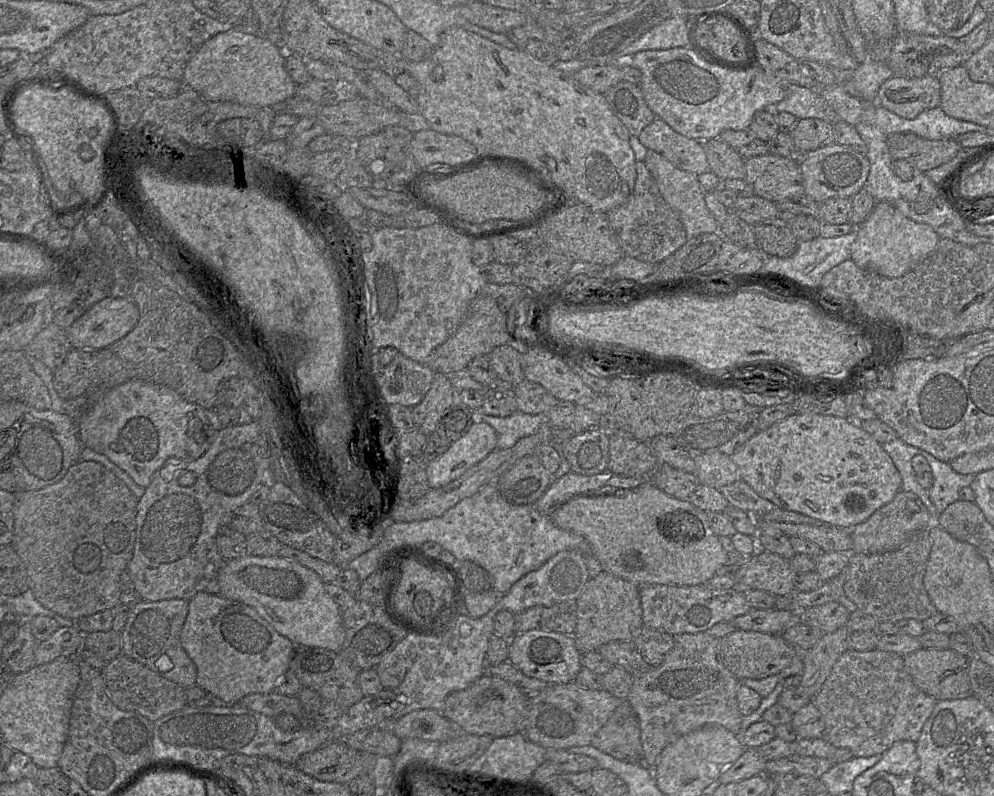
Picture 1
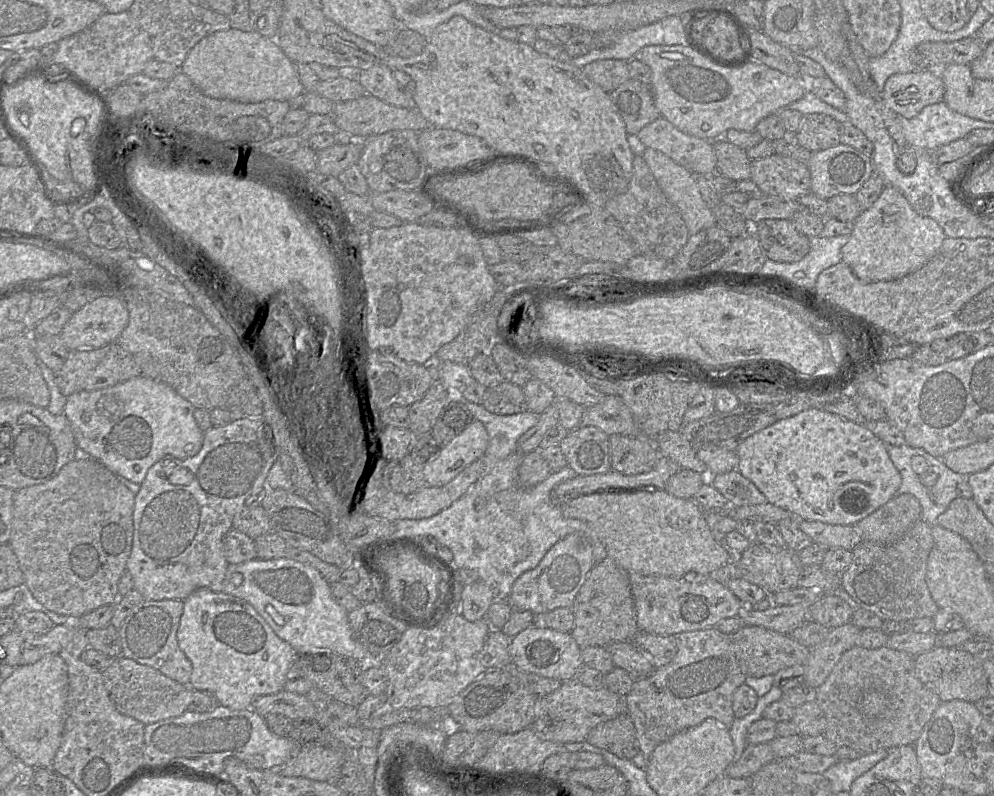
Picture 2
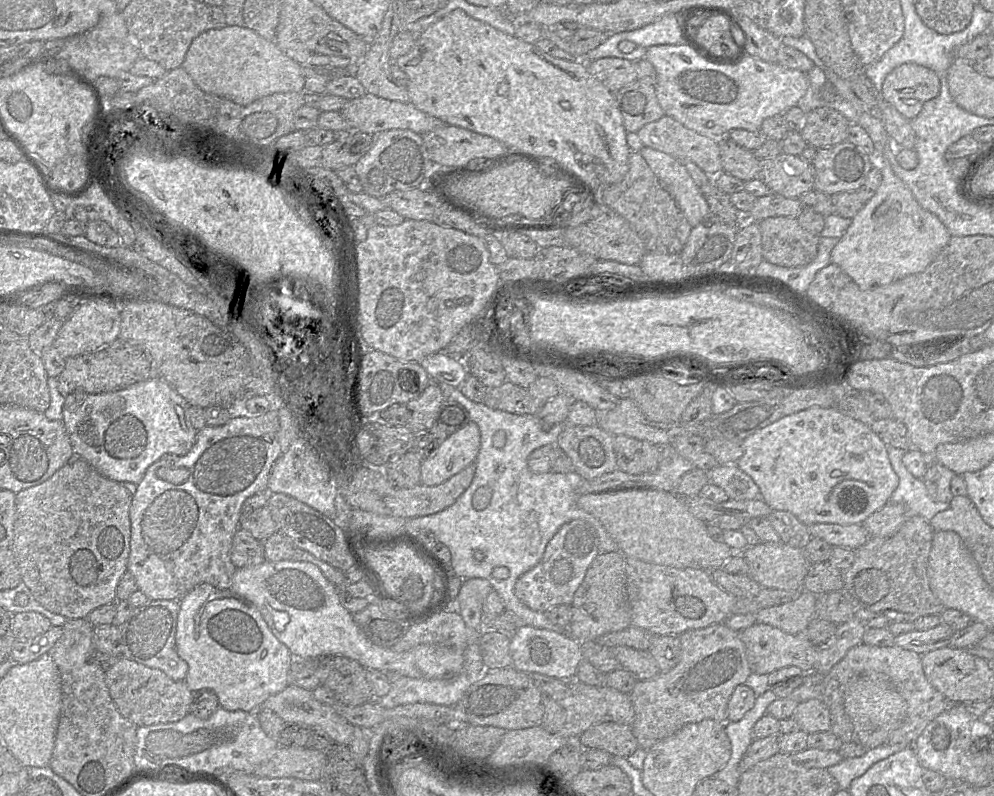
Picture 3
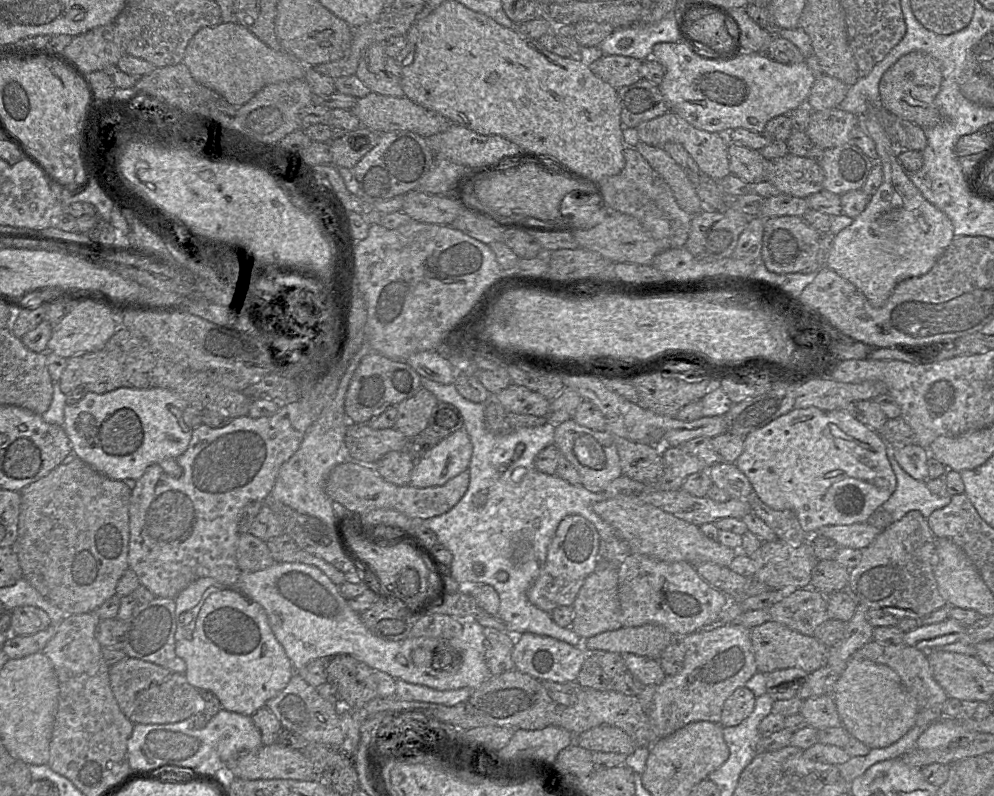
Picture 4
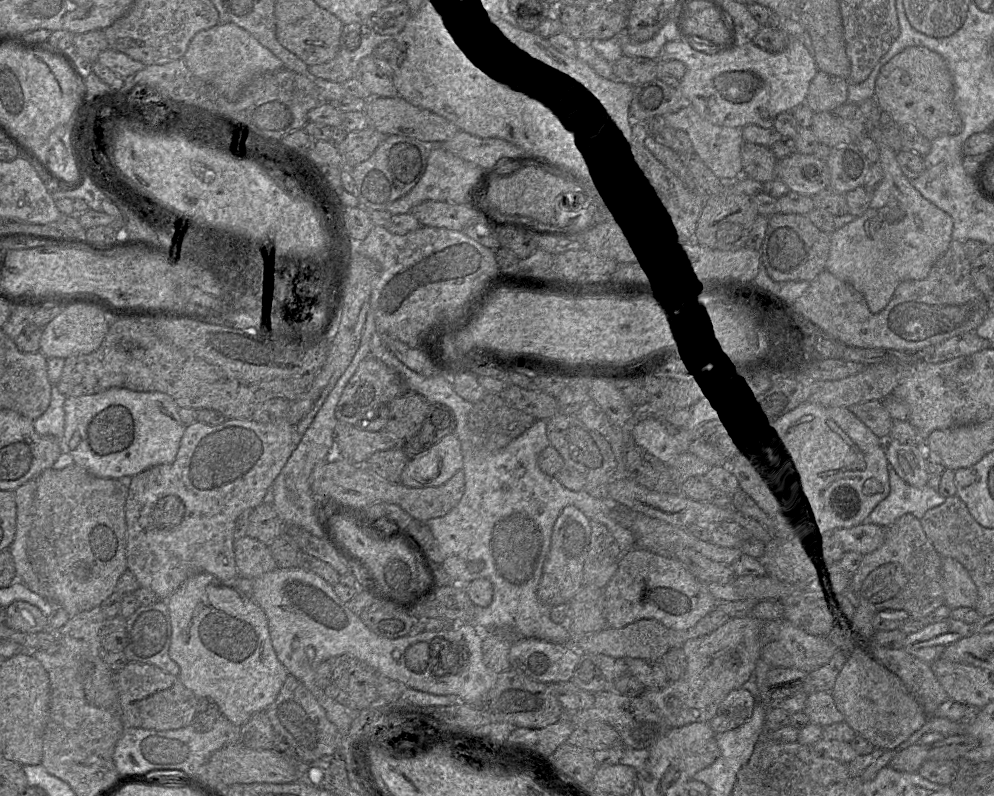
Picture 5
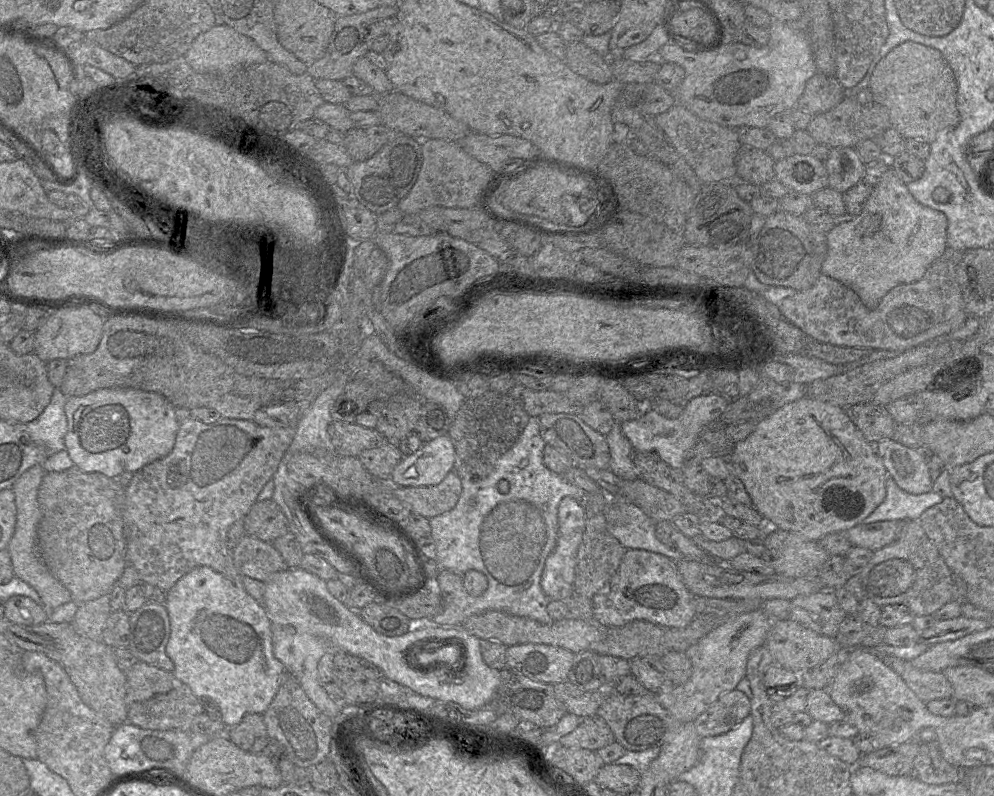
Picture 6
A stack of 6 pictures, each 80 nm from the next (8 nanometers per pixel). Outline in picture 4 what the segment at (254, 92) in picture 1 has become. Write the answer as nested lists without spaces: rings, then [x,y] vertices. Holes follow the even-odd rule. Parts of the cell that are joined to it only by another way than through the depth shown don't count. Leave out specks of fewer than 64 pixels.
[[[238,22],[201,28],[188,42],[182,62],[199,84],[218,92],[232,105],[246,103],[268,84],[303,79],[308,67],[288,52],[273,50]]]

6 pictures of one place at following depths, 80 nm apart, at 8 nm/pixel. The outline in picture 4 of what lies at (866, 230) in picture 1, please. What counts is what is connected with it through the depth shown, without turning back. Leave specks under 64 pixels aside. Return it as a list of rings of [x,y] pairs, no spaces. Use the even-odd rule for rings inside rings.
[[[868,111],[861,118],[861,126],[874,142],[877,163],[882,168],[883,180],[876,192],[870,196],[865,209],[853,219],[849,226],[832,237],[825,266],[854,284],[873,307],[879,308],[886,303],[899,282],[929,272],[955,236],[949,217],[928,202],[908,178],[907,172],[897,159],[897,147],[893,139],[886,134],[874,114]]]

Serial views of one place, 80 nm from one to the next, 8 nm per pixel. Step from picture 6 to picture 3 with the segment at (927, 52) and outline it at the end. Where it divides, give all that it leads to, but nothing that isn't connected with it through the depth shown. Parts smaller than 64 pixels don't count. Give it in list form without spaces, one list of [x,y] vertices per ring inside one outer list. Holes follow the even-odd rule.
[[[905,63],[886,76],[881,97],[911,120],[927,101],[939,95],[940,88],[940,79],[935,71],[915,63]]]

